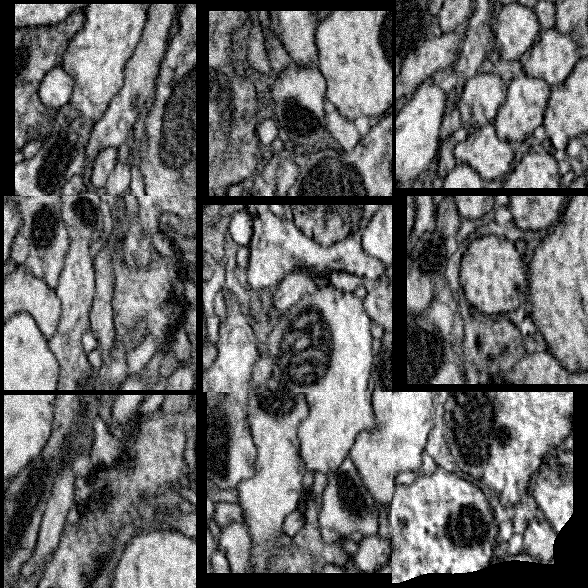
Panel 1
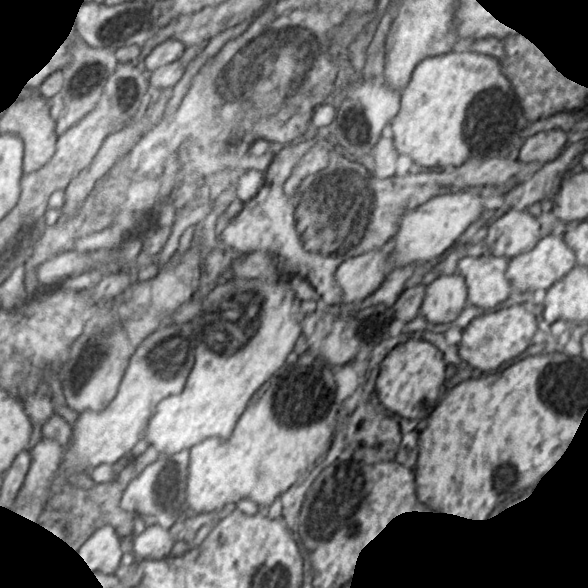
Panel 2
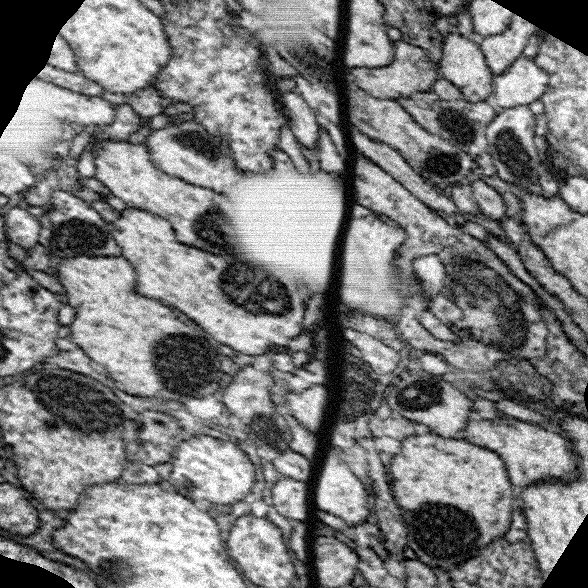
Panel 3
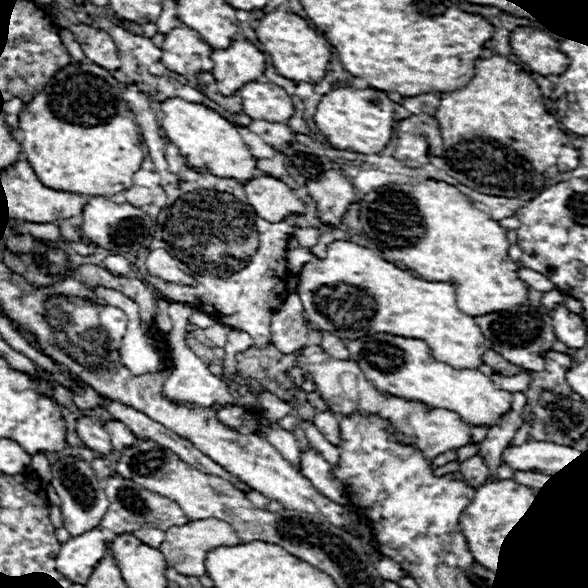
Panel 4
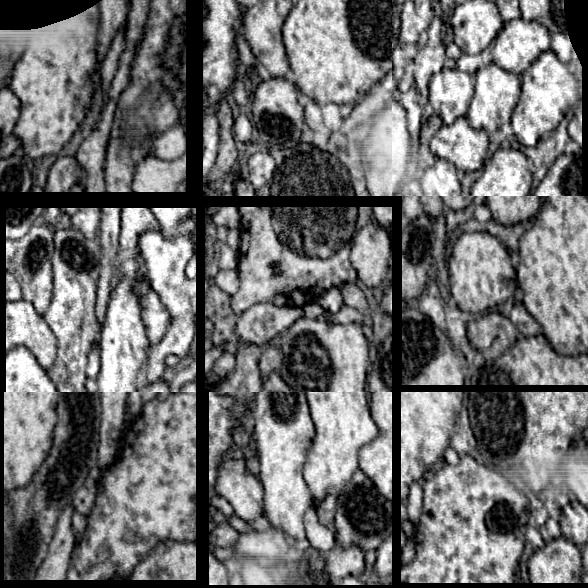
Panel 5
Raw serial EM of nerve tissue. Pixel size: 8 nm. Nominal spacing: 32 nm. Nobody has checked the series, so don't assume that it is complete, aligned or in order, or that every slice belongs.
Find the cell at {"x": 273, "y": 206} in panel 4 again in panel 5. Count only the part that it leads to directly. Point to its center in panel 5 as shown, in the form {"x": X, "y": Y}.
{"x": 369, "y": 255}

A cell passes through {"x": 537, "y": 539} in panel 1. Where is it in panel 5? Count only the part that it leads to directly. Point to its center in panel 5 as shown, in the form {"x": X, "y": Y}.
{"x": 577, "y": 524}

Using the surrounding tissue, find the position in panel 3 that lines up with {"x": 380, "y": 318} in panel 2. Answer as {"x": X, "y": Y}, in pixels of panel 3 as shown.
{"x": 275, "y": 436}

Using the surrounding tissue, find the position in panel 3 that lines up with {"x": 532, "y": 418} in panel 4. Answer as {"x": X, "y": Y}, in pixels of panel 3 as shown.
{"x": 74, "y": 146}

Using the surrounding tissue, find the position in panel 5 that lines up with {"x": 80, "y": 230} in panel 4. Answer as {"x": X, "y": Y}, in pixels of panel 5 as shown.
{"x": 256, "y": 80}

